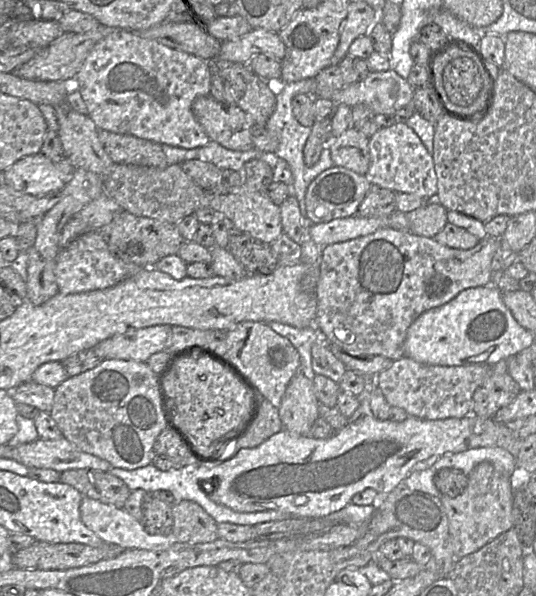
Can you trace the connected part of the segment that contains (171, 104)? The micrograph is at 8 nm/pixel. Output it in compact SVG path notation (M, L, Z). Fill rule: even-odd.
M115 29L92 48L72 86L79 90L88 109L87 115L99 130L132 135L160 145L193 149L210 141L191 110L194 99L209 95L210 80L209 61L143 38L137 32Z

